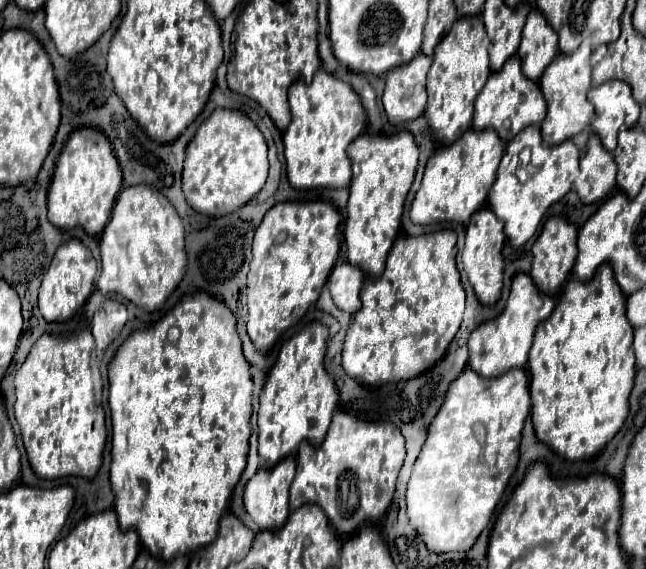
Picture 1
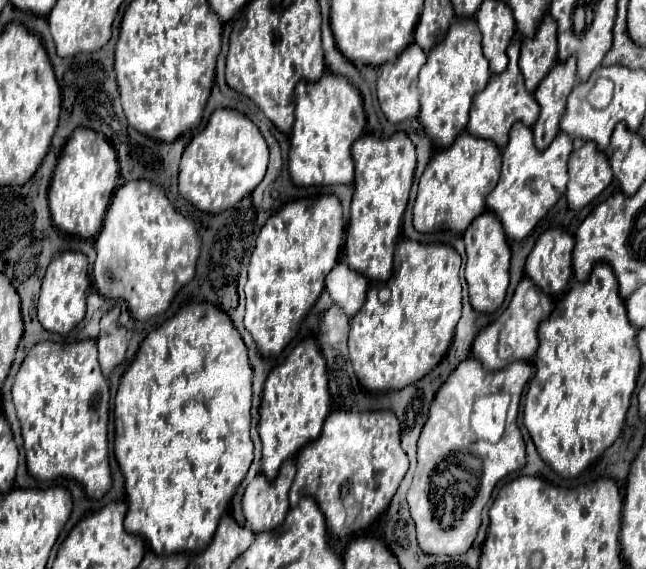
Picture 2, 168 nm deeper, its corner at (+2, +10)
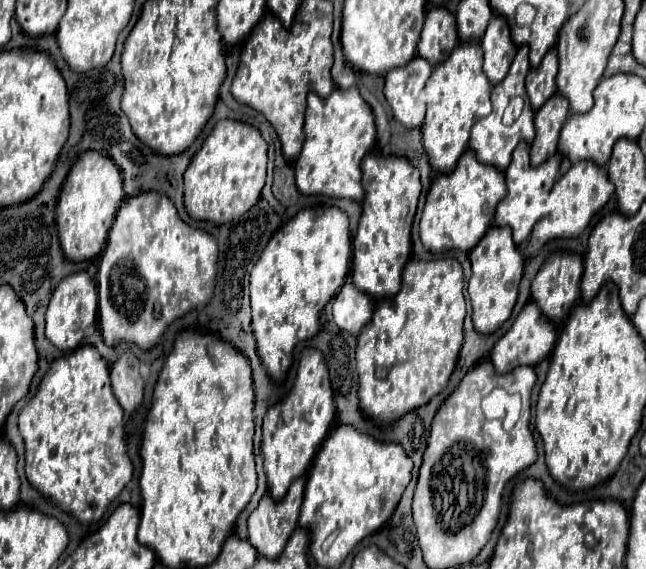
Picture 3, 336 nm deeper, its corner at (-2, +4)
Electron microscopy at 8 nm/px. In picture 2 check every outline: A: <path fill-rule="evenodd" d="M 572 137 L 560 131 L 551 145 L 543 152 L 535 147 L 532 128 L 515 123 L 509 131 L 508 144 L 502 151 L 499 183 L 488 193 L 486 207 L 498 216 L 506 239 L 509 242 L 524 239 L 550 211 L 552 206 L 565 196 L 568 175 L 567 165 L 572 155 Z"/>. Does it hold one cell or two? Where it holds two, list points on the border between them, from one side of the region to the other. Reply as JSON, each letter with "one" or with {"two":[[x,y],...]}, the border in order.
{"A":"one"}

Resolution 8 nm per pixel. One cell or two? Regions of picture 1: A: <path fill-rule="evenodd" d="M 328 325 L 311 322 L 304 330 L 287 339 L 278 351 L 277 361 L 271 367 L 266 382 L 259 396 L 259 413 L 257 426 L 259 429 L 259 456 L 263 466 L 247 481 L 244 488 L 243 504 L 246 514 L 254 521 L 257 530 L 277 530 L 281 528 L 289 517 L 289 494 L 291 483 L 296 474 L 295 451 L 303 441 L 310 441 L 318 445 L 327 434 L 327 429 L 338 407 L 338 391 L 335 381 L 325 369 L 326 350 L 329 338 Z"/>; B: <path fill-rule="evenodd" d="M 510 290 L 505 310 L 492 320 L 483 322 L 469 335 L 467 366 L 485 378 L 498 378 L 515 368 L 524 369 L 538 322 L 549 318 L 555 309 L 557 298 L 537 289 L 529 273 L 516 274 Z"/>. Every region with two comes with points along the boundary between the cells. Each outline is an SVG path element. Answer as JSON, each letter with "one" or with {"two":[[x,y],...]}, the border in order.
{"A":{"two":[[294,454],[286,455],[271,467],[263,466]]},"B":"one"}

